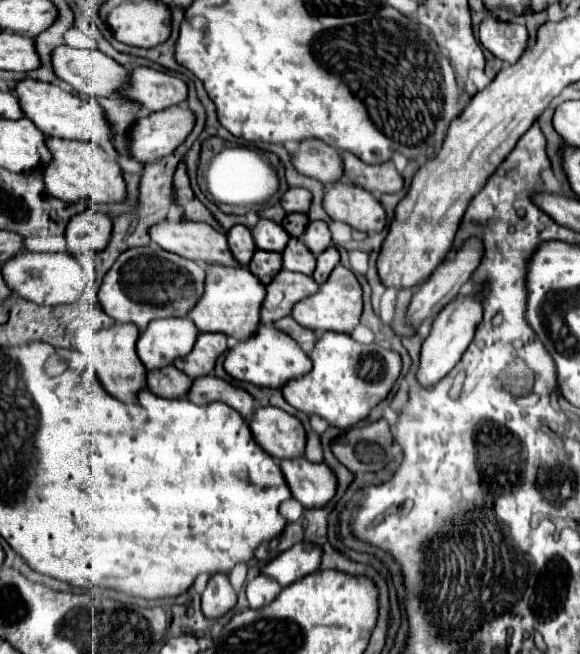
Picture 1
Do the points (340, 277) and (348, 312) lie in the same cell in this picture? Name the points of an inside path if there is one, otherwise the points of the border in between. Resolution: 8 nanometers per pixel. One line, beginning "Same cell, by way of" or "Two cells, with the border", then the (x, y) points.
Same cell, by way of (339, 296)

